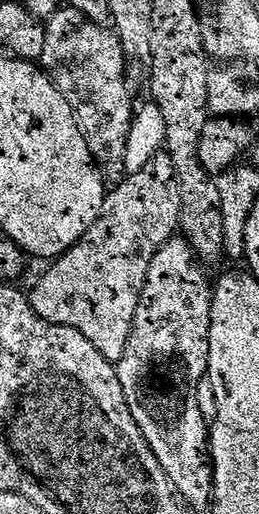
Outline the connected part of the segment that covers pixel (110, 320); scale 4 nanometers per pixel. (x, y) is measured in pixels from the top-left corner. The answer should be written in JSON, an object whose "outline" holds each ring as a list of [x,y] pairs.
{"outline":[[[168,155],[156,157],[151,163],[147,163],[147,167],[143,167],[143,171],[128,174],[124,178],[126,181],[118,187],[117,190],[110,192],[105,199],[105,207],[100,217],[97,218],[95,224],[89,228],[89,232],[85,234],[77,245],[73,246],[68,253],[64,253],[62,257],[56,258],[52,262],[53,269],[49,269],[41,277],[41,282],[37,285],[37,290],[31,293],[33,309],[45,321],[49,321],[52,325],[66,325],[75,331],[79,331],[87,339],[91,339],[91,343],[95,343],[95,347],[107,360],[114,363],[121,361],[123,355],[129,346],[129,340],[133,338],[133,322],[137,319],[137,311],[141,307],[141,299],[145,291],[145,284],[149,278],[149,265],[155,259],[155,255],[160,252],[167,242],[172,241],[178,232],[179,226],[183,221],[183,194],[181,192],[181,180],[177,177],[177,167],[173,163],[173,158]]]}

